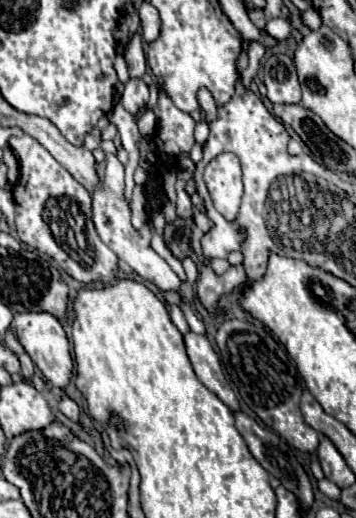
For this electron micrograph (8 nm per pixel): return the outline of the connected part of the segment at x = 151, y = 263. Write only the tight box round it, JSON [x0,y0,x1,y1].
[93,154,179,291]

